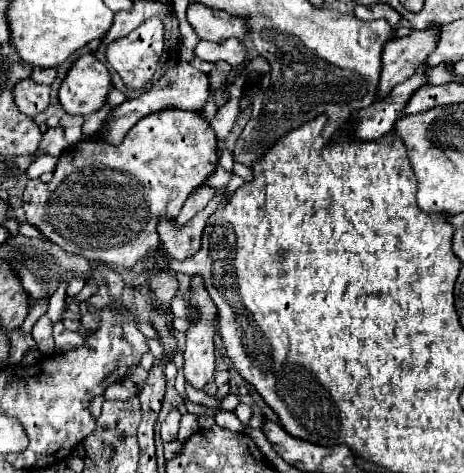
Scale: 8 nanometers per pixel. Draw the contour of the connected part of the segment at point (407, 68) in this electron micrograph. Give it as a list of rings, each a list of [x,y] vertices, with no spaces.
[[[430,25],[422,31],[412,31],[404,39],[394,39],[384,47],[382,53],[382,77],[378,97],[386,97],[396,85],[404,83],[418,69],[422,61],[436,49],[436,37],[440,25]]]

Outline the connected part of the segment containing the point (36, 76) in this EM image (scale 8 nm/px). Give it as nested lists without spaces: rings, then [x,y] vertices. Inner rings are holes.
[[[34,67],[32,73],[30,73],[30,79],[34,79],[36,83],[46,83],[46,85],[52,85],[56,77],[56,69],[42,69],[42,67]]]

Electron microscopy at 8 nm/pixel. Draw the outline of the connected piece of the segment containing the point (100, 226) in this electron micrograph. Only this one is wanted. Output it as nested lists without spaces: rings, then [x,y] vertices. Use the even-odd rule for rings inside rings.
[[[162,109],[162,113],[150,113],[150,117],[140,119],[124,137],[124,141],[120,145],[110,145],[104,141],[104,137],[86,137],[80,143],[70,145],[58,159],[58,165],[54,169],[54,179],[50,183],[42,183],[42,181],[28,181],[26,191],[24,191],[24,211],[26,211],[26,219],[30,225],[38,227],[52,243],[60,245],[64,251],[86,257],[88,261],[96,261],[96,263],[106,263],[110,267],[126,267],[132,269],[140,259],[144,259],[144,255],[150,249],[158,247],[158,233],[156,233],[156,225],[160,217],[176,217],[180,213],[180,209],[184,207],[186,199],[200,187],[204,185],[204,181],[212,175],[212,171],[218,165],[218,149],[216,149],[216,135],[210,127],[210,123],[206,119],[200,119],[200,113],[196,111],[182,111],[182,109]]]

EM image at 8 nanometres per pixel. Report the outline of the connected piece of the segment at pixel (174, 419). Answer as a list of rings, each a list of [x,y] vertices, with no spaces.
[[[172,409],[160,427],[160,435],[162,435],[164,443],[178,439],[178,423],[180,423],[180,413],[178,413],[178,409]]]

